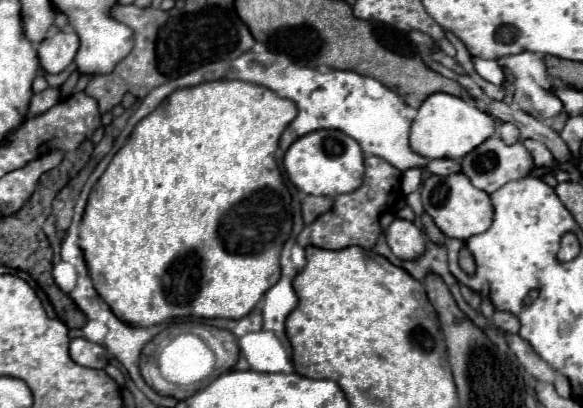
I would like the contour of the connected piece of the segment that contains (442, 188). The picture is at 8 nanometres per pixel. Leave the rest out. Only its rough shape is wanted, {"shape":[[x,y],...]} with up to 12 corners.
{"shape":[[466,174],[430,176],[424,210],[448,236],[486,232],[494,206]]}

